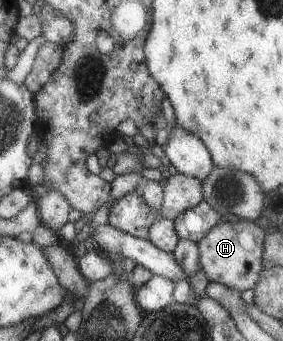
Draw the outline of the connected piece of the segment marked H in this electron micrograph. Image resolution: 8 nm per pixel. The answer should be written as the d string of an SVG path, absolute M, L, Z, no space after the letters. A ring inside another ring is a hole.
M238 220L236 223L220 221L198 243L199 264L207 281L225 285L239 293L253 288L263 269L264 231L254 222Z

